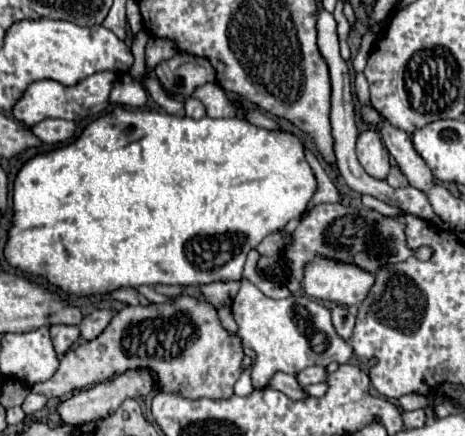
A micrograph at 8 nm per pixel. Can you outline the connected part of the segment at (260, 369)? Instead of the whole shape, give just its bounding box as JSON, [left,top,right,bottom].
[232,280,352,388]

